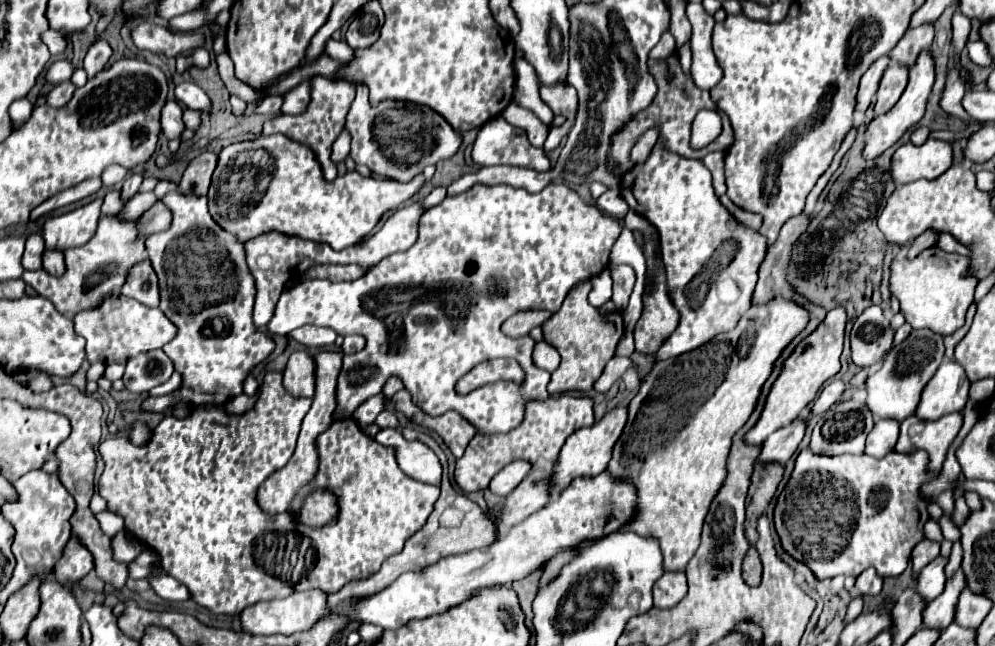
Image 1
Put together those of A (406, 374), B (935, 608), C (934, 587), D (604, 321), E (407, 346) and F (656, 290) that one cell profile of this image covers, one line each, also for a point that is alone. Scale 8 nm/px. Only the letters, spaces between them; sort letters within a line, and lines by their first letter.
A E
B
C
D
F

